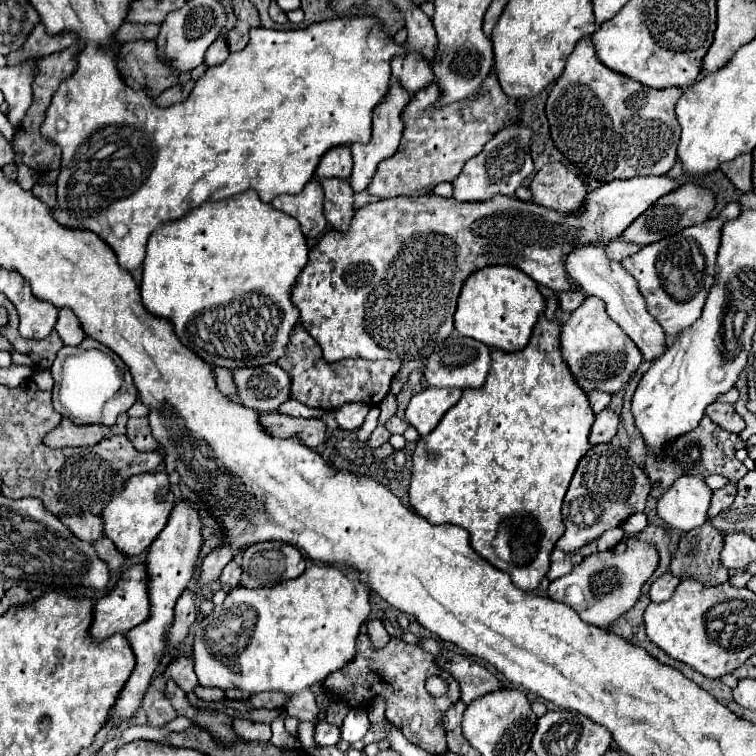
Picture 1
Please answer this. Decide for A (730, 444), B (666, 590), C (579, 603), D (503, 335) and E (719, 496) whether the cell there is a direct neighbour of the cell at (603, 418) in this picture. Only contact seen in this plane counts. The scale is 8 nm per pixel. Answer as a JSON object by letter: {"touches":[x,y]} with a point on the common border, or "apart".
{"A":"apart","B":"apart","C":"apart","D":"apart","E":"apart"}

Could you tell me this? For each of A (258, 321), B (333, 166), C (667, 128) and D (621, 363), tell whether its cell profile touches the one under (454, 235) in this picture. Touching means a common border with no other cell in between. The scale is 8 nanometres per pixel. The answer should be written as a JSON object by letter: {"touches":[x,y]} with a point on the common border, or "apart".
{"A":{"touches":[294,286]},"B":"apart","C":{"touches":[634,176]},"D":"apart"}

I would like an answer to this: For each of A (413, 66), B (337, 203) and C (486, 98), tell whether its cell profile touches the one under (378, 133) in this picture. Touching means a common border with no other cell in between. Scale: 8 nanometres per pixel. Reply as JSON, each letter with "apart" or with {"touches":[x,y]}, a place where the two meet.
{"A":{"touches":[403,88]},"B":{"touches":[351,185]},"C":{"touches":[399,143]}}

